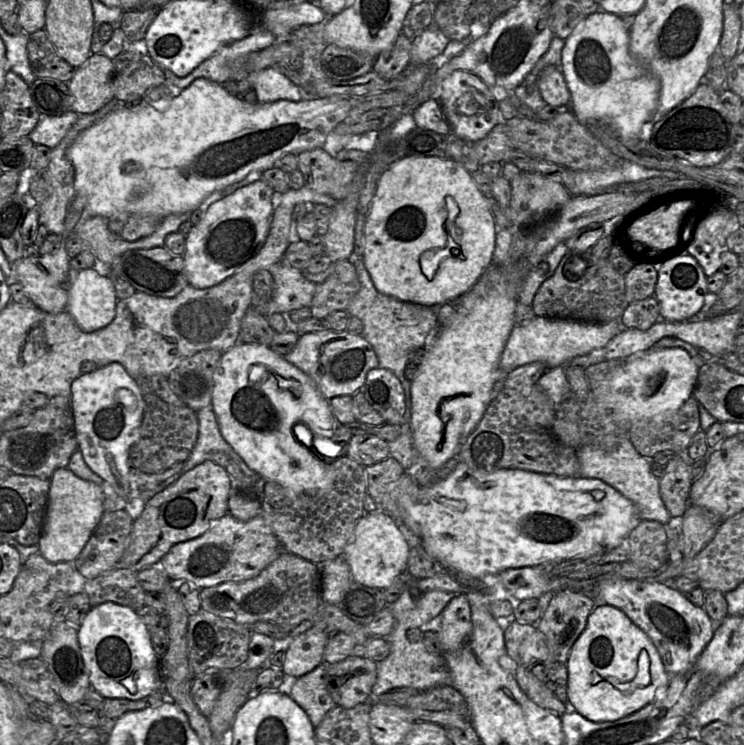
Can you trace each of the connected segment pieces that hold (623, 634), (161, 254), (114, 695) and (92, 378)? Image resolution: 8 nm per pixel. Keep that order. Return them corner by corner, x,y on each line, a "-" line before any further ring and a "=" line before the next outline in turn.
604,603
594,606
565,664
568,702
576,712
592,722
611,722
633,714
663,696
671,678
650,638
624,612
=
164,246
128,250
117,256
109,268
112,273
129,282
136,291
153,296
171,298
188,286
183,257
172,254
=
113,602
92,607
78,627
78,642
91,687
105,699
146,699
154,690
163,689
160,660
150,640
150,631
135,610
=
117,362
78,376
71,384
71,409
78,449
86,464
131,504
130,448
136,444
145,411
139,381

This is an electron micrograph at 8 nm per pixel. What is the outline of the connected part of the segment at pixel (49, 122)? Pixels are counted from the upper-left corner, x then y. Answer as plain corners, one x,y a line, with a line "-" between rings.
68,111
60,116
40,115
40,120
29,138
35,145
45,145
55,148
66,136
68,131
78,119
78,113

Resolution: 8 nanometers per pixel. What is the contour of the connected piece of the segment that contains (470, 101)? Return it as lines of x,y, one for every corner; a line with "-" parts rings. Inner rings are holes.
455,70
440,85
439,102
451,131
469,143
484,138
502,120
499,101
499,94
472,72

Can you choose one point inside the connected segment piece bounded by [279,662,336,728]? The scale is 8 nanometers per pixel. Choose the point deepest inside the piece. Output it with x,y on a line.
309,691

